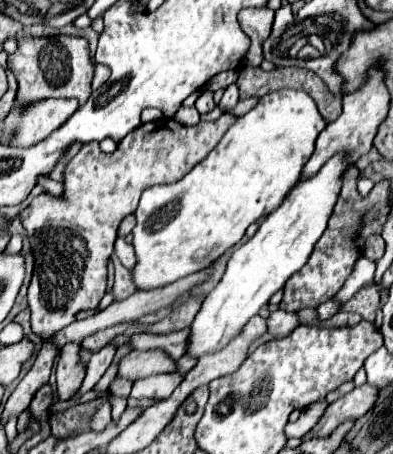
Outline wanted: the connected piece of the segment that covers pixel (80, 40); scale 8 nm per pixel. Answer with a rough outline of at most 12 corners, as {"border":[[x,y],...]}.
{"border":[[19,37],[17,107],[91,95],[85,37]]}

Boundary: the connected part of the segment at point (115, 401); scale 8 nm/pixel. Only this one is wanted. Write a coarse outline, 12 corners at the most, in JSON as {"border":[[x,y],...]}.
{"border":[[112,395],[112,419],[118,421],[127,407],[127,398]]}

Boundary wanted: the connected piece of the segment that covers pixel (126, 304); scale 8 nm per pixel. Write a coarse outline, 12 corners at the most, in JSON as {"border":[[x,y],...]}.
{"border":[[211,269],[175,283],[135,291],[123,301],[57,333],[59,347],[105,327],[137,321],[171,305]]}

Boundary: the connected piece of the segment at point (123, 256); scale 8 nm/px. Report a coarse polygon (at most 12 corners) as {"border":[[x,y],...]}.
{"border":[[117,239],[115,253],[121,263],[133,271],[137,257],[133,245]]}

